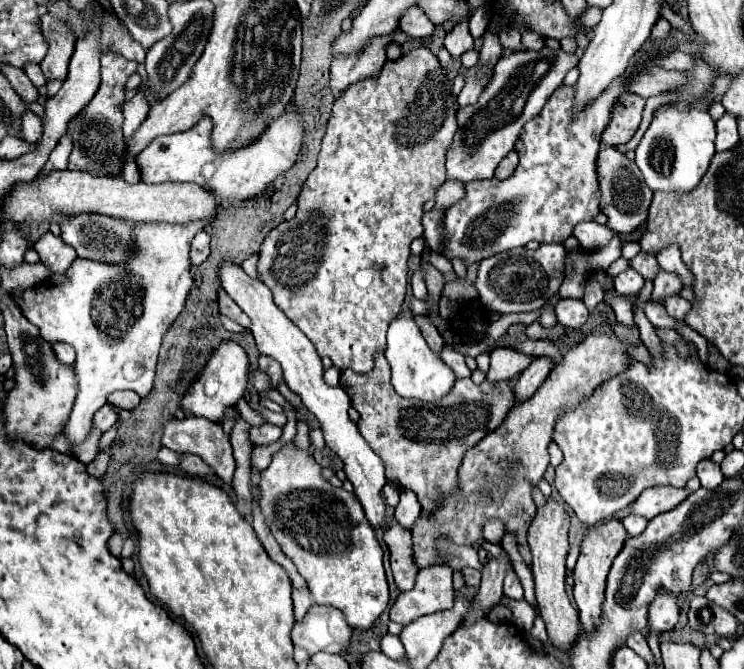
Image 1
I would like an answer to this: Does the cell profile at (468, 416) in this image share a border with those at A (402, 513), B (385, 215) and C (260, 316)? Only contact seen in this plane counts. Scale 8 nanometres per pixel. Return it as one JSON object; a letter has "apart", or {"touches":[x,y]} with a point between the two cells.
{"A":{"touches":[416,497]},"B":{"touches":[368,371]},"C":{"touches":[372,449]}}

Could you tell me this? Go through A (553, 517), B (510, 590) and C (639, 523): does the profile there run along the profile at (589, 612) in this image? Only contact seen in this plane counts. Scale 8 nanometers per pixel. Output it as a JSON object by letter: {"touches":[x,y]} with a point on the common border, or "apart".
{"A":{"touches":[579,619]},"B":"apart","C":{"touches":[625,528]}}

